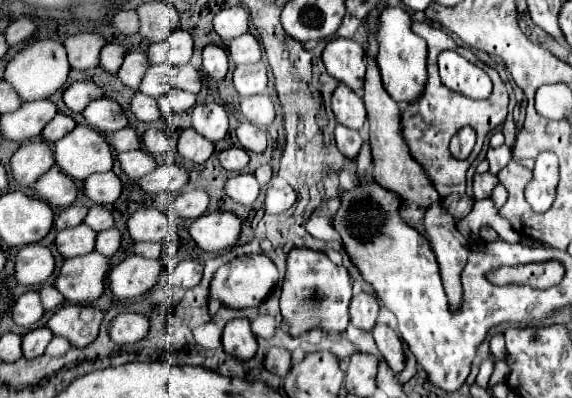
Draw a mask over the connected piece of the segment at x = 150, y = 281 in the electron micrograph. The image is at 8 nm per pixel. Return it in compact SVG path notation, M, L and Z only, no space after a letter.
M127 256L119 266L109 270L109 288L117 300L135 298L149 292L161 274L161 260Z

